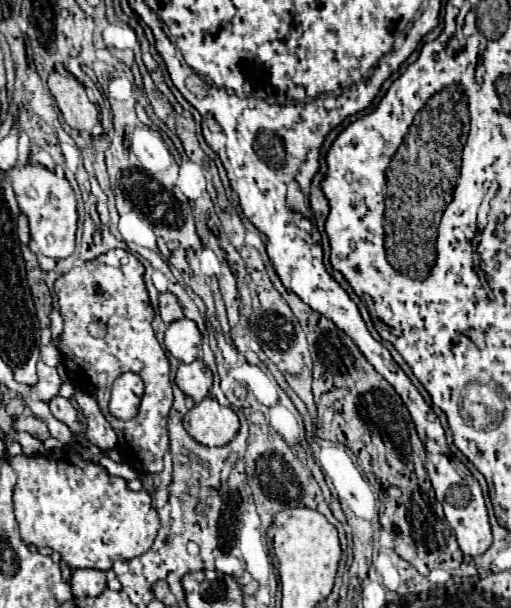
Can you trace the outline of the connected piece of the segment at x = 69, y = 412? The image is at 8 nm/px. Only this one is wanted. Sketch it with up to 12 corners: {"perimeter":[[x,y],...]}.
{"perimeter":[[54,396],[48,402],[54,418],[68,424],[74,434],[86,426],[78,422],[70,400]]}

